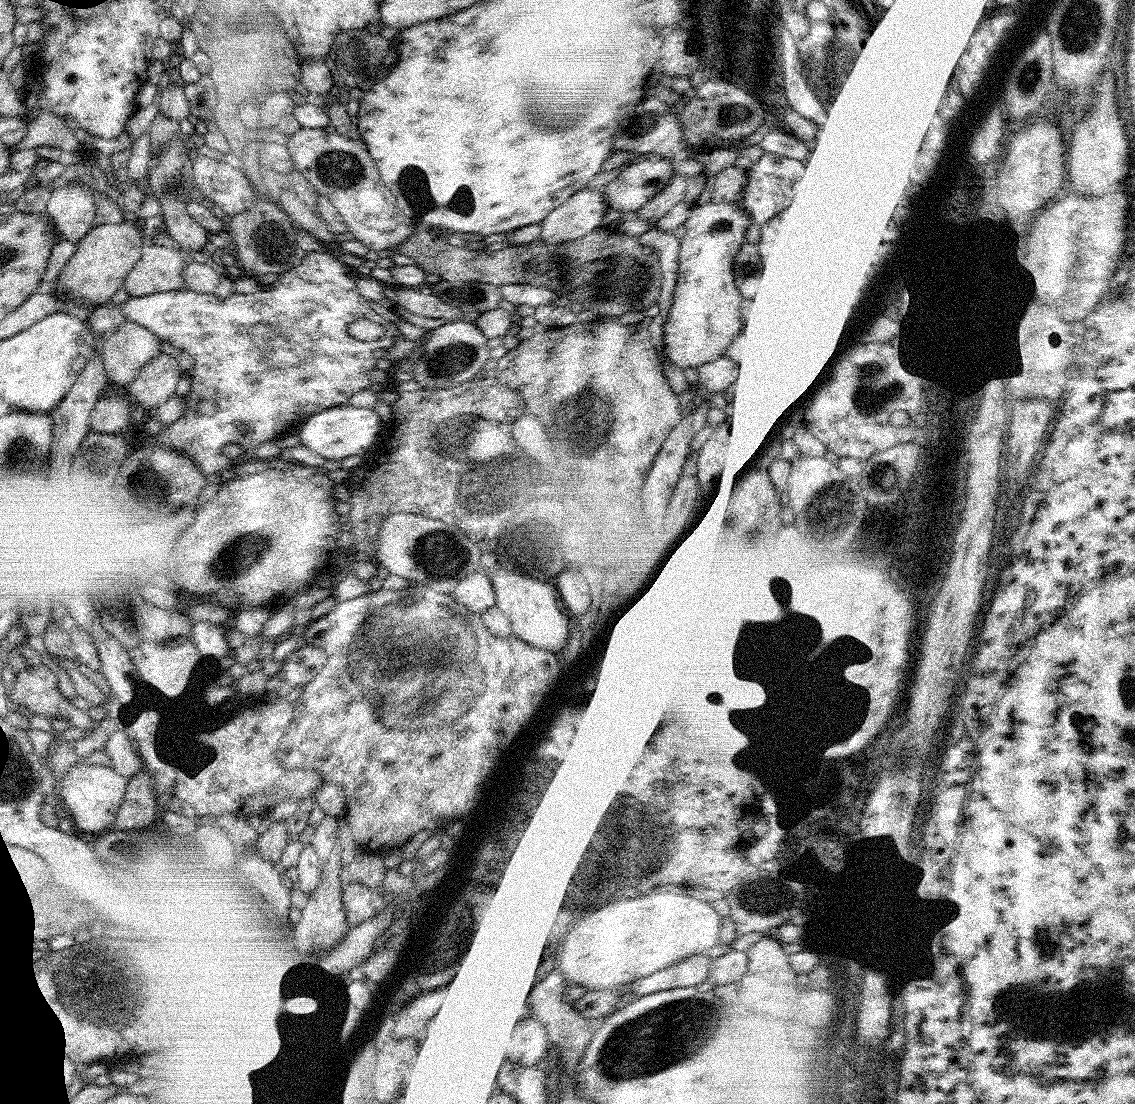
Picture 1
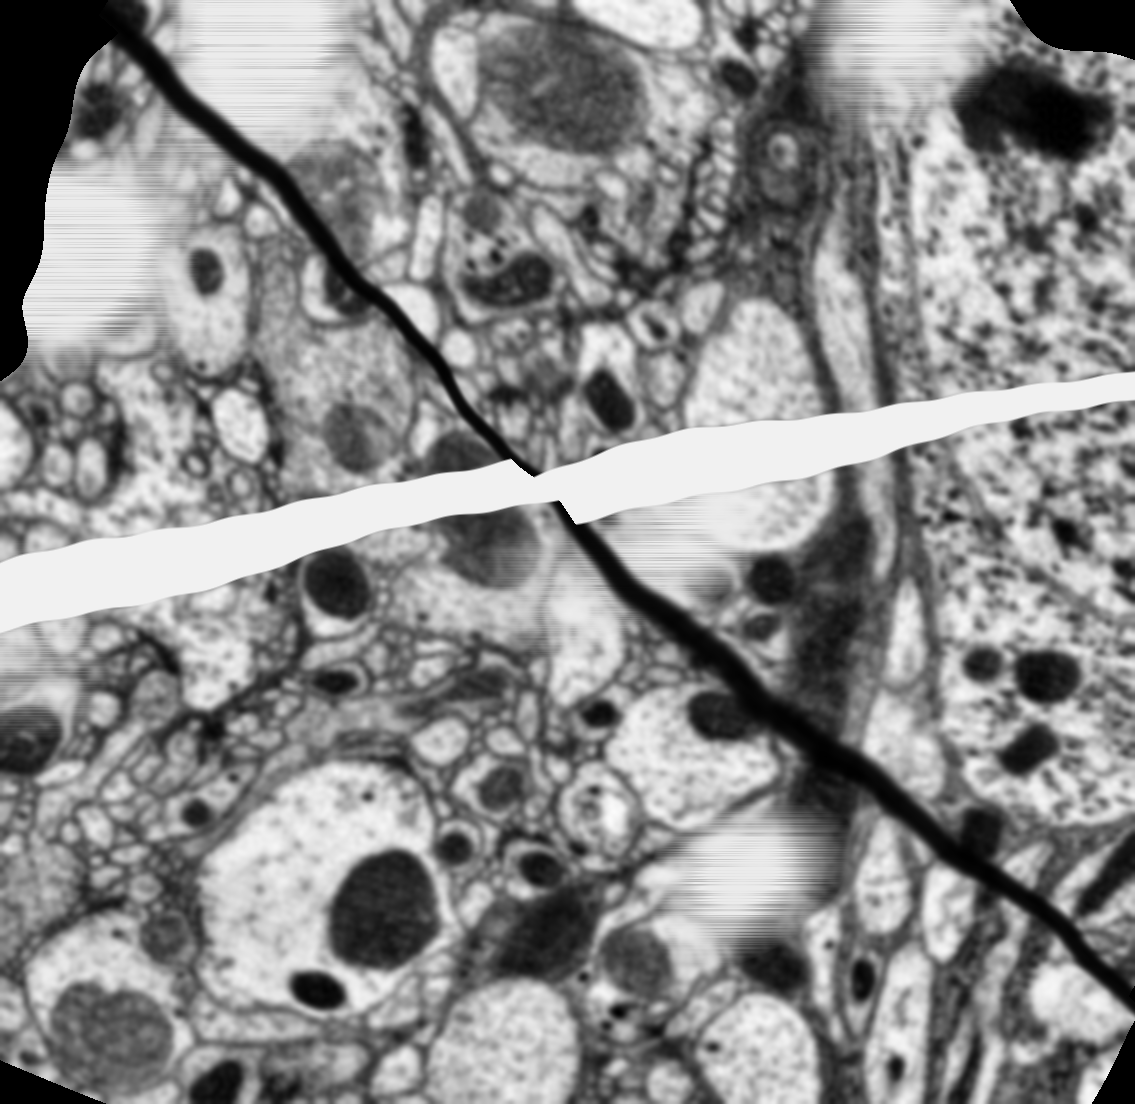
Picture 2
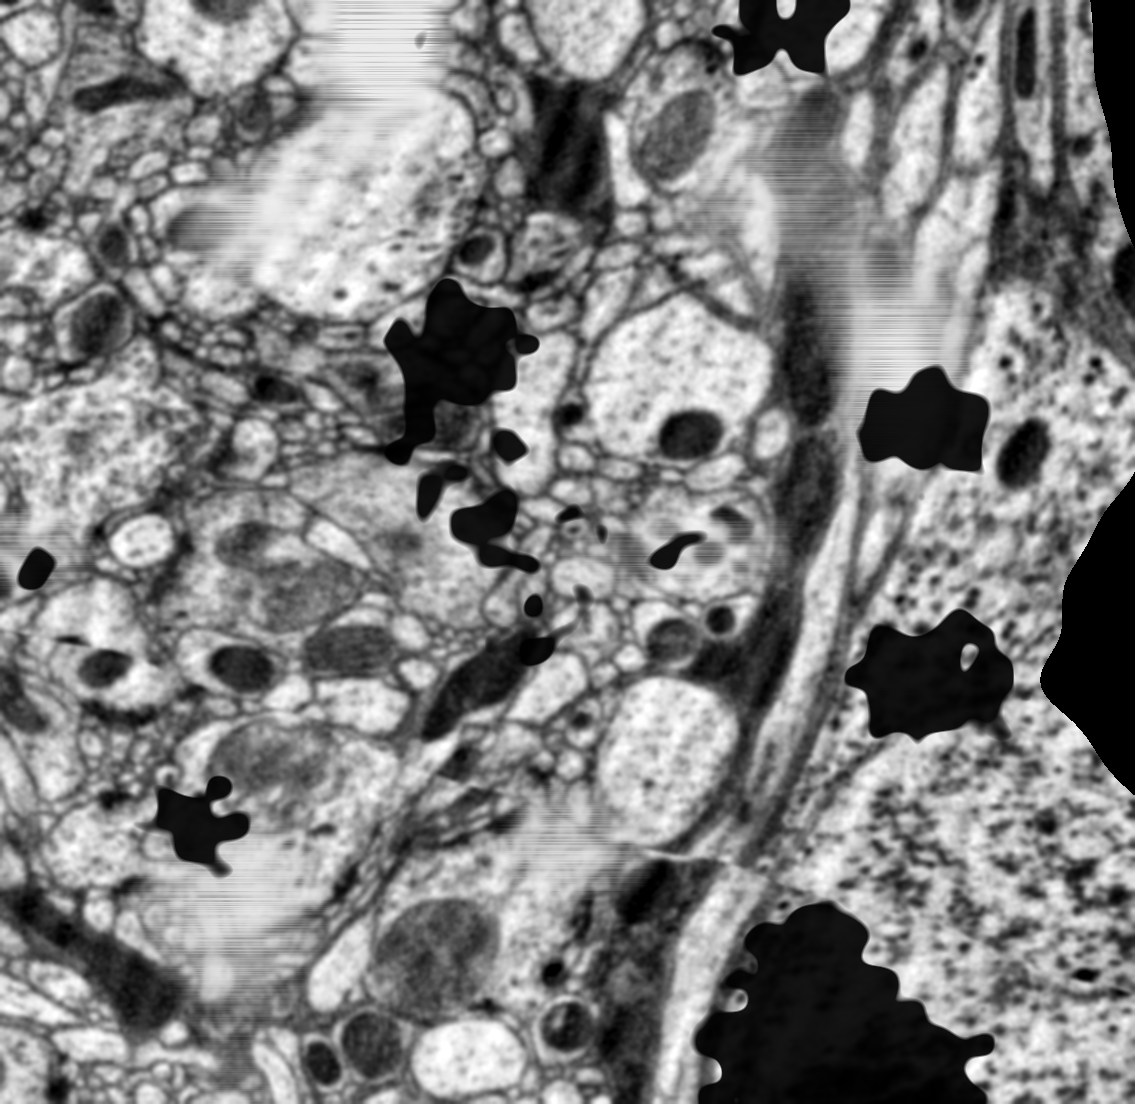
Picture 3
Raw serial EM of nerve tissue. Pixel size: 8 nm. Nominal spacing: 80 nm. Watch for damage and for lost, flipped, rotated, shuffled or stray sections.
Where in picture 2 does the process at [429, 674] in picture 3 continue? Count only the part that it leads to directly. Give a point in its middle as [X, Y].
[459, 349]

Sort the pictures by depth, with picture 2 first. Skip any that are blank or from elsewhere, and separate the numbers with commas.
2, 1, 3

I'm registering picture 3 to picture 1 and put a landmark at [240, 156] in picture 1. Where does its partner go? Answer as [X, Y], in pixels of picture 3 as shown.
[80, 232]

